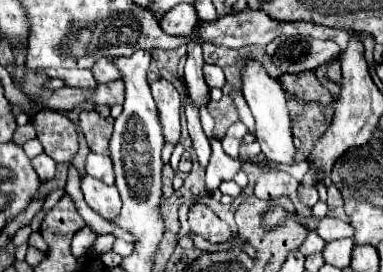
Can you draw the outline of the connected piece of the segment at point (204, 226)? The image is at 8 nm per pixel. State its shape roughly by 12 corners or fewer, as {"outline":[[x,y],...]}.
{"outline":[[203,204],[189,208],[189,232],[179,238],[185,250],[193,234],[219,244],[233,236],[213,210]]}

